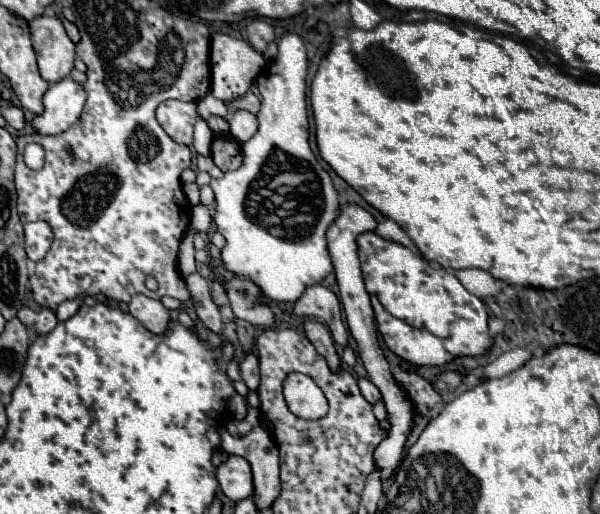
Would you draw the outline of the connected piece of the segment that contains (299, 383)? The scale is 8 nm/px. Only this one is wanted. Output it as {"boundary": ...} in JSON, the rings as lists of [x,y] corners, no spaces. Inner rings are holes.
{"boundary":[[[289,372],[283,382],[283,396],[289,410],[305,420],[317,420],[327,414],[327,398],[309,376]]]}

